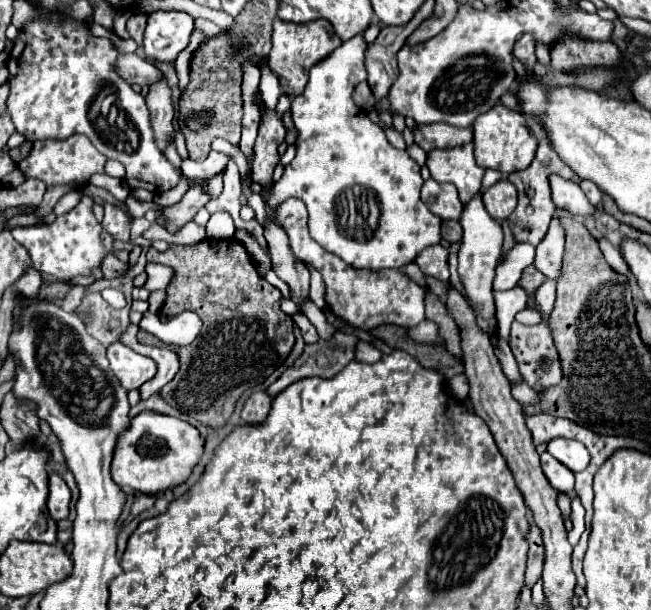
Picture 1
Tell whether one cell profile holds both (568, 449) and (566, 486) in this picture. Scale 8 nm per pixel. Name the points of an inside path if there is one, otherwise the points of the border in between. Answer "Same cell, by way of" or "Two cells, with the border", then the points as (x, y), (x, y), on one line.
Two cells, with the border (547, 451), (558, 462), (561, 462), (566, 468), (575, 473)

